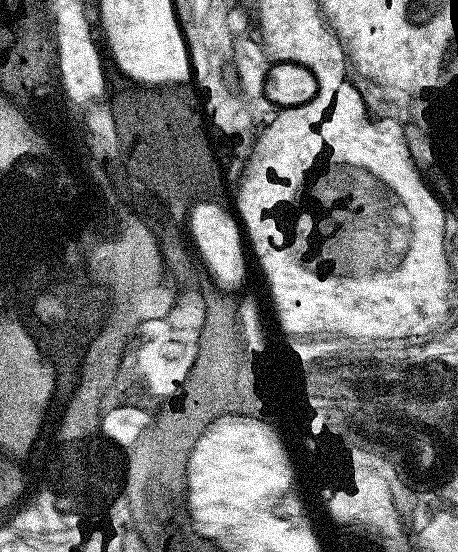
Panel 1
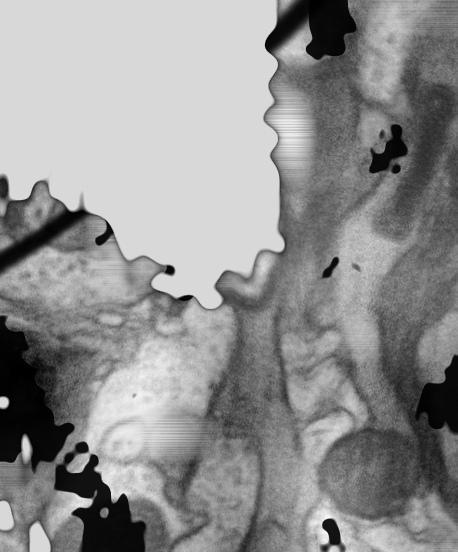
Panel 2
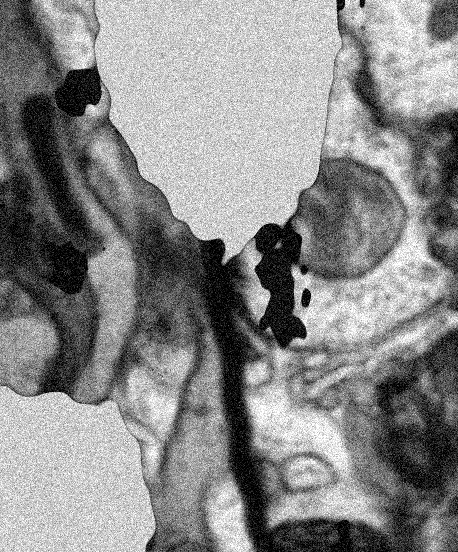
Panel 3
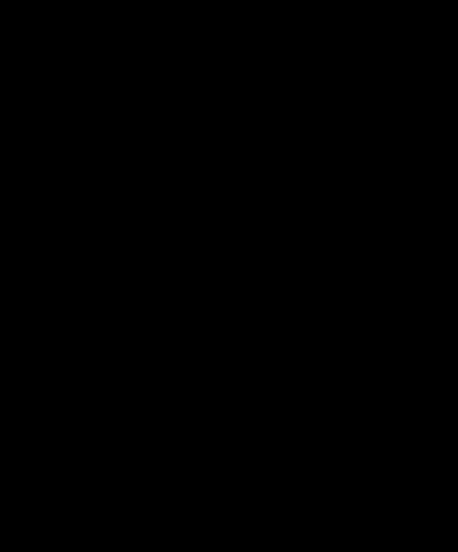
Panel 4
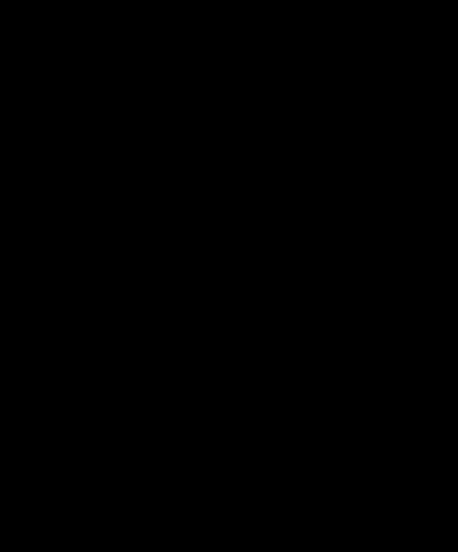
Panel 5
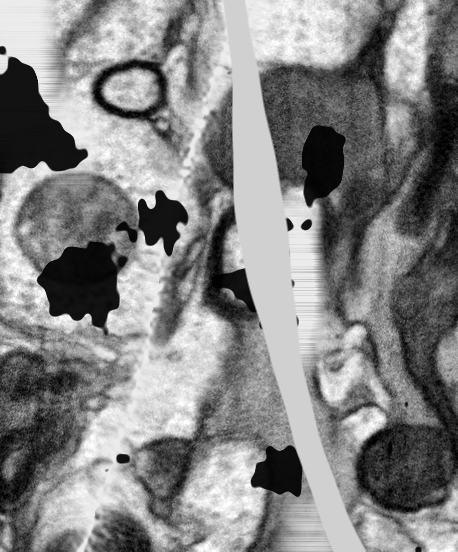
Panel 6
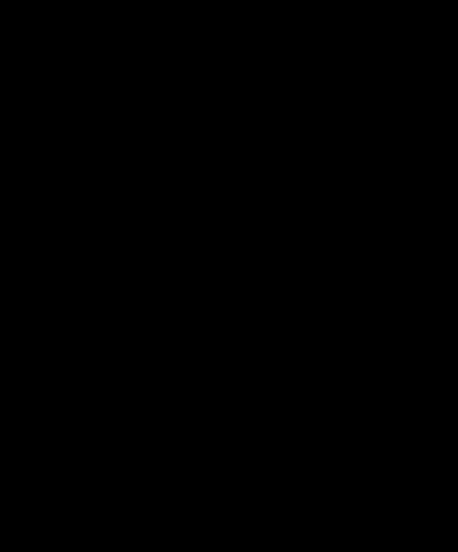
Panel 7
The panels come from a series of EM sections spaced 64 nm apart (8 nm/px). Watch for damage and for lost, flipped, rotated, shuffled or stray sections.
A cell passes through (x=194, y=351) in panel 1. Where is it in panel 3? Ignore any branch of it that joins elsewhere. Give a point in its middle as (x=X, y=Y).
(x=154, y=406)

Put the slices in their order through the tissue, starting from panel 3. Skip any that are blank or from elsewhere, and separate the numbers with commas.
3, 2, 6, 1

